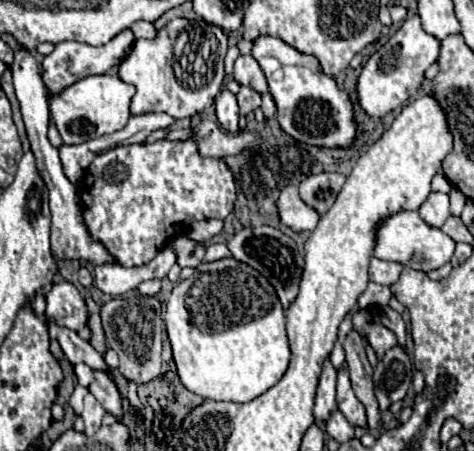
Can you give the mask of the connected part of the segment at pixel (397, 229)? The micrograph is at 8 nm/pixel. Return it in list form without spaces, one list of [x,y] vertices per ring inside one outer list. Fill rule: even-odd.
[[[396,212],[384,218],[376,228],[376,246],[372,256],[382,260],[394,260],[414,270],[434,270],[446,262],[450,262],[454,252],[454,240],[438,228],[428,226],[416,212]]]

